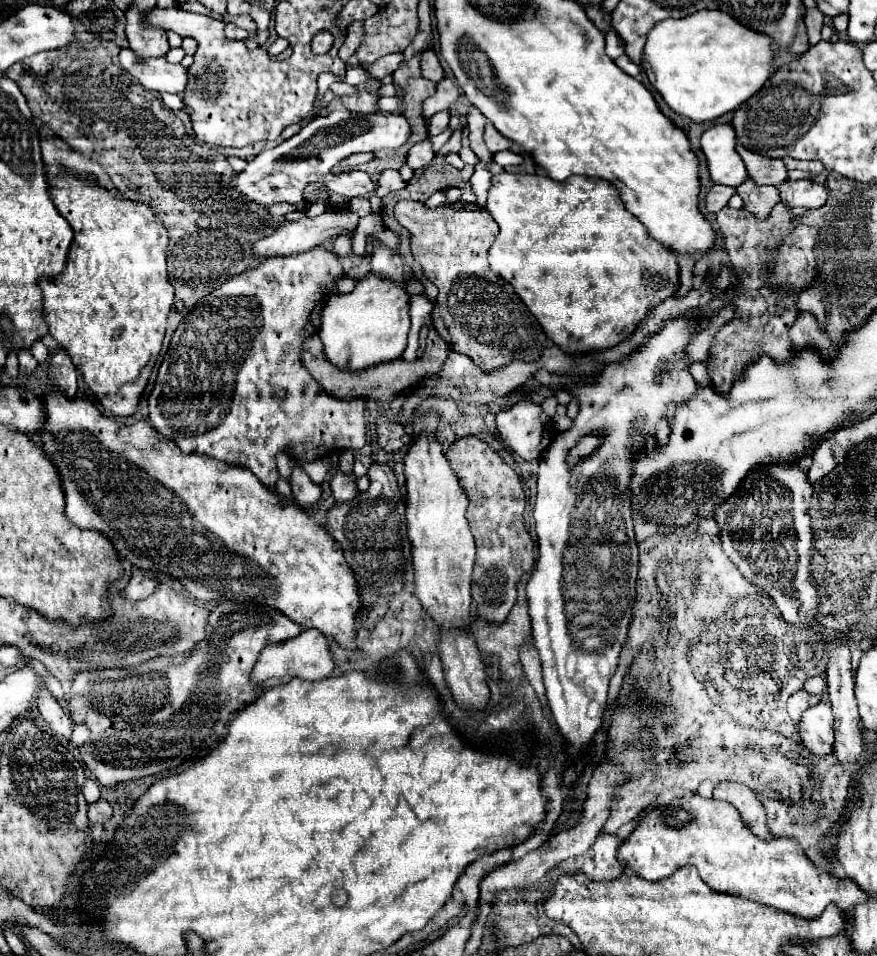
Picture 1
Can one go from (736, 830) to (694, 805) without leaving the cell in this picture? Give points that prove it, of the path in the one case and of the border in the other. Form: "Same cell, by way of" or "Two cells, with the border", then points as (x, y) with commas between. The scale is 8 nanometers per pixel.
Same cell, by way of (718, 818)

